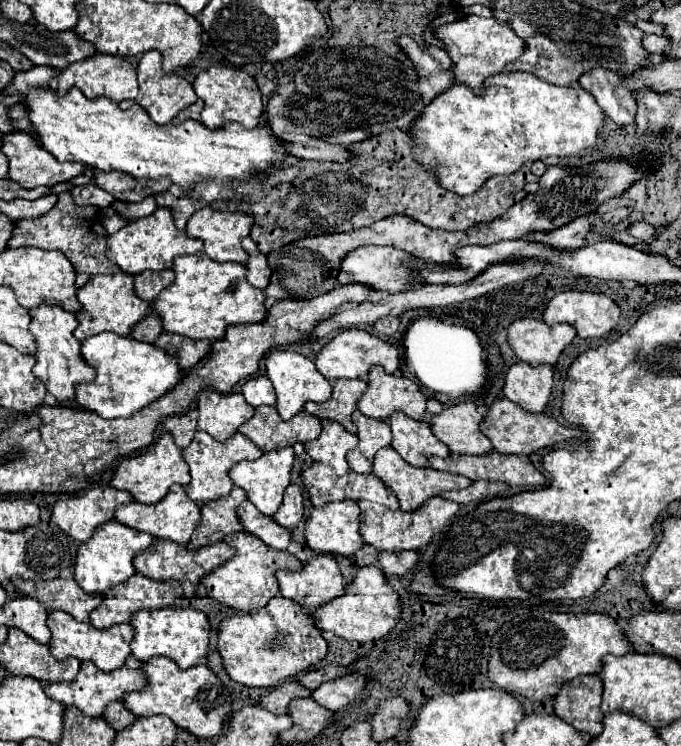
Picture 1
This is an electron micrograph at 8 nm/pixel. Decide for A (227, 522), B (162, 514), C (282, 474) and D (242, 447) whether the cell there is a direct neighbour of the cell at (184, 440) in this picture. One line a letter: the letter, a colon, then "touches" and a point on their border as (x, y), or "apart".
A: apart
B: apart
C: apart
D: touches (191, 441)

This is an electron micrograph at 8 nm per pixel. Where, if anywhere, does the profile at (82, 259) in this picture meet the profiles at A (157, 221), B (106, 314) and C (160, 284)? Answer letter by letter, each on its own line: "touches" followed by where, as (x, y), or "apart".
A: touches (108, 257)
B: touches (98, 274)
C: apart

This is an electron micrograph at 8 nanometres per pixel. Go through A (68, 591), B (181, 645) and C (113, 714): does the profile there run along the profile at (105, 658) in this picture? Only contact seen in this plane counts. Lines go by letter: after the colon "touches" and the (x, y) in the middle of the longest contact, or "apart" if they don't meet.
A: touches (70, 615)
B: touches (132, 638)
C: apart

